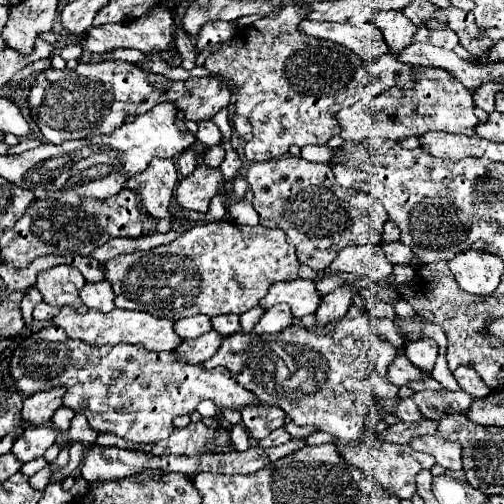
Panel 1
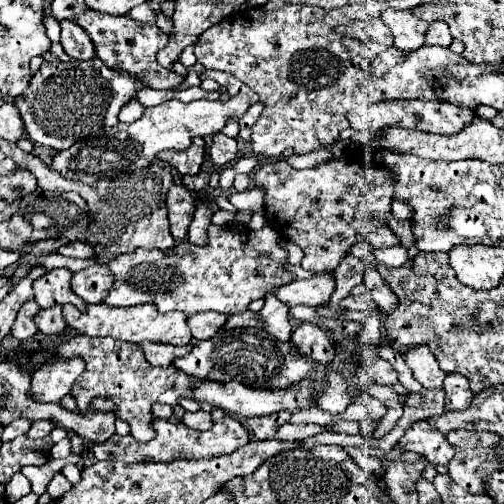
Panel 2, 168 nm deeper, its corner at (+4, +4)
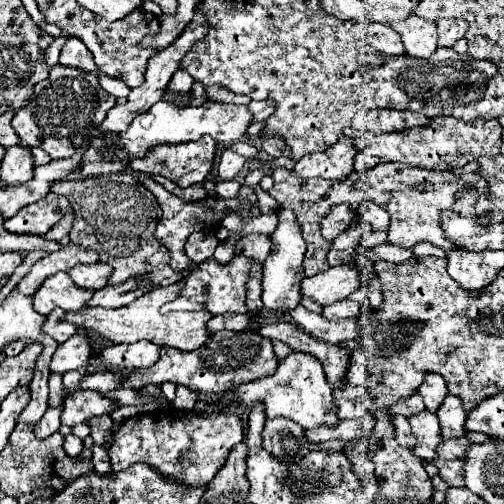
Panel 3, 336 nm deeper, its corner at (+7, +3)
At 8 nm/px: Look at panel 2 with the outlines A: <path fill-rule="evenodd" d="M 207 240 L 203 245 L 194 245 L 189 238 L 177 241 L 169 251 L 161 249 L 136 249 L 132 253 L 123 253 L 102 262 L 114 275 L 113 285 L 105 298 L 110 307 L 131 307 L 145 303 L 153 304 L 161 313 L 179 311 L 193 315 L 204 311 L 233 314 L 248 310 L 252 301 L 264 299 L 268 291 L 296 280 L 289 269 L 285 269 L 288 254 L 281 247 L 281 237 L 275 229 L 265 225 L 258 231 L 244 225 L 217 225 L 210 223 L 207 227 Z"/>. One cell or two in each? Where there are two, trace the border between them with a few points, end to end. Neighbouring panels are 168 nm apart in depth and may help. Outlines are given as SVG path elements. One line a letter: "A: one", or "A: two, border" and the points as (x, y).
A: one

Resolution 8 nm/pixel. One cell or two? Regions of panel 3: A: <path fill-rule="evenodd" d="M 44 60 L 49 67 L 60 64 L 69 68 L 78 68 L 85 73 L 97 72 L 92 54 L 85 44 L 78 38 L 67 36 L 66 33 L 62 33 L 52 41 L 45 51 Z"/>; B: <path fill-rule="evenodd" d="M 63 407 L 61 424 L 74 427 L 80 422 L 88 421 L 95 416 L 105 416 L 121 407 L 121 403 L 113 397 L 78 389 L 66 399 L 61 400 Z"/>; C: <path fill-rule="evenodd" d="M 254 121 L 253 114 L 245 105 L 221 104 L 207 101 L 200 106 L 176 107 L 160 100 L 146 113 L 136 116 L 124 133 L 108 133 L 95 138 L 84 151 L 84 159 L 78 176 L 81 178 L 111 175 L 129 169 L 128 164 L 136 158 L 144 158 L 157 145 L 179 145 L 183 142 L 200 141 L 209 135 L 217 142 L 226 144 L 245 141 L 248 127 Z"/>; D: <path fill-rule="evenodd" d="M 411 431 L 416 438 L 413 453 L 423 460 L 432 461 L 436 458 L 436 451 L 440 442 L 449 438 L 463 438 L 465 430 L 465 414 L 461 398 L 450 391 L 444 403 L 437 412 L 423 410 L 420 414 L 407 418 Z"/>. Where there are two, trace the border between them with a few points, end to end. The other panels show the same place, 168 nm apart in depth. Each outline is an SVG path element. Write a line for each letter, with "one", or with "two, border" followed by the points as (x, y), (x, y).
A: two, border (69, 36), (59, 51), (58, 63)
B: one
C: one
D: two, border (435, 412), (438, 418), (439, 433), (442, 441)

